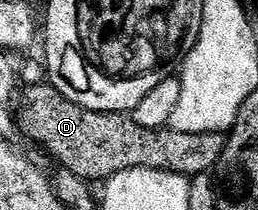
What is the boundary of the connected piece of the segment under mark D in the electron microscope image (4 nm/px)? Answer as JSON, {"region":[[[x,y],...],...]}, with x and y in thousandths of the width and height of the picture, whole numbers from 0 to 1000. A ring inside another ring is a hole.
{"region":[[[190,400],[109,410],[97,443],[66,524],[81,638],[89,619],[93,648],[171,695],[256,824],[295,829],[341,876],[395,871],[488,810],[647,810],[671,838],[818,829],[880,700],[880,657],[826,629],[581,619],[535,600],[519,557],[488,538],[411,543],[314,514],[314,495],[283,495],[283,476],[252,476],[252,457]]]}

